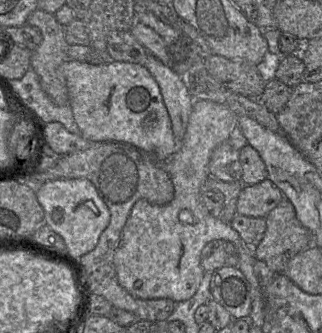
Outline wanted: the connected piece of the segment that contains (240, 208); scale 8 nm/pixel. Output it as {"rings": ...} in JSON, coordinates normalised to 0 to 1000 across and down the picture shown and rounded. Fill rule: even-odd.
{"rings":[[[826,535],[798,553],[755,559],[736,598],[733,634],[739,646],[826,655],[879,598],[873,571]]]}

